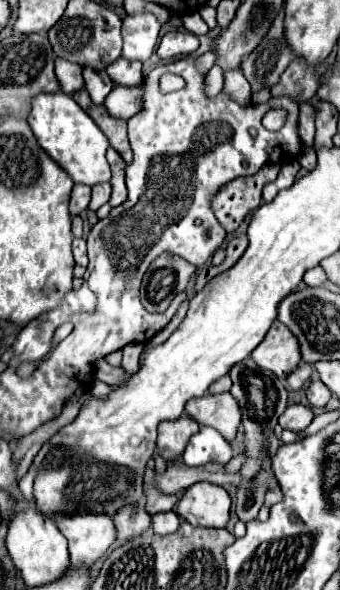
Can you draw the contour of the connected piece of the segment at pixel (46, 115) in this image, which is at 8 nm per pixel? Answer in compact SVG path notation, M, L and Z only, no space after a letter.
M55 92L35 96L33 110L29 114L29 124L43 150L73 178L73 182L95 186L111 178L111 170L105 160L109 140L69 94Z

